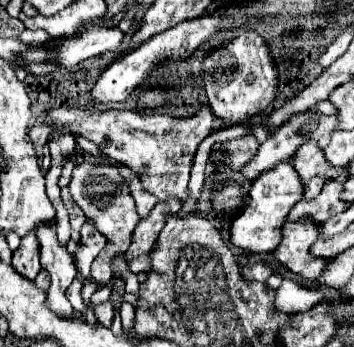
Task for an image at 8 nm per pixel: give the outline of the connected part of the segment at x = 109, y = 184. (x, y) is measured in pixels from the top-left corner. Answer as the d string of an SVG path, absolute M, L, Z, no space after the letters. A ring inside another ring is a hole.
M95 159L95 161L83 161L75 165L69 191L73 201L83 209L85 217L93 221L95 229L103 233L103 237L107 239L107 245L91 265L91 279L97 285L107 285L113 277L111 261L115 255L121 255L129 249L133 229L137 227L137 221L139 221L135 201L129 191L129 181L119 173L119 163L105 163L103 159Z

